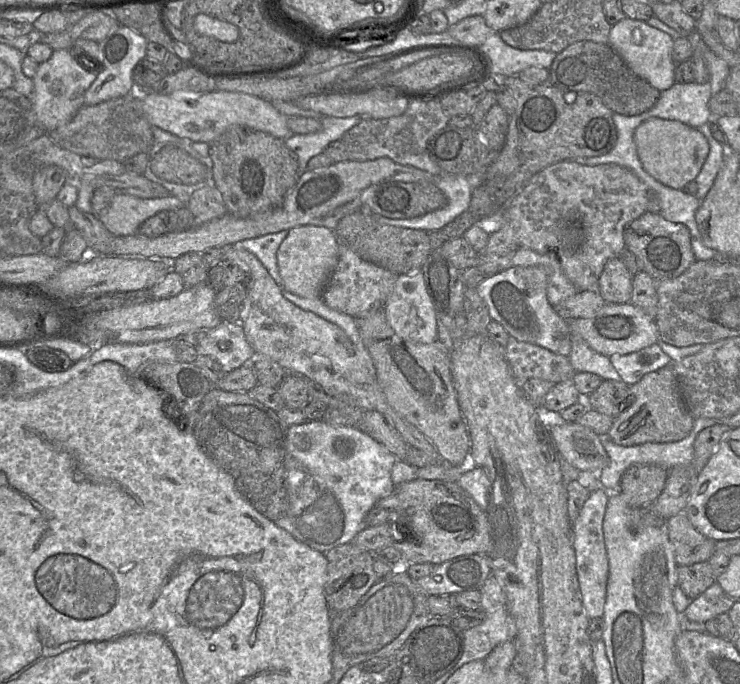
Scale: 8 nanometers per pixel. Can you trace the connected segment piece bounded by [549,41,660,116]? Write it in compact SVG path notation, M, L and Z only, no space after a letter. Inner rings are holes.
M580 41L557 53L549 68L549 82L564 93L588 92L599 97L612 112L635 116L652 109L660 91L636 75L609 43Z

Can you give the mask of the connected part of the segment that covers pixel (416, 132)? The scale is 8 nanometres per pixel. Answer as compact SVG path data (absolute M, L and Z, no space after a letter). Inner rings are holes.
M413 100L408 102L402 115L386 119L362 119L344 134L342 141L350 160L367 161L387 157L402 165L413 166L432 175L441 175L440 167L428 153L428 140L447 125L448 117L439 101Z

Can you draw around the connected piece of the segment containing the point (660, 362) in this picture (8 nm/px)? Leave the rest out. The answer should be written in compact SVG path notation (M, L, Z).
M652 344L630 354L614 354L609 359L627 386L632 386L647 373L672 364L671 358L658 344Z

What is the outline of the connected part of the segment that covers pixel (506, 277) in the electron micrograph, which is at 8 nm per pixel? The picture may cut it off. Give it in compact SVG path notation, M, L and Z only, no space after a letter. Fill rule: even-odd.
M511 266L483 279L476 289L491 320L501 324L509 337L543 347L558 355L569 356L569 321L565 321L549 303L547 282L546 271L540 266Z

